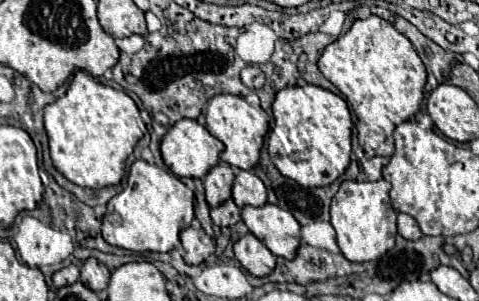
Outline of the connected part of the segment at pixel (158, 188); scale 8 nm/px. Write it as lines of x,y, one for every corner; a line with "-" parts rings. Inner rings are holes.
135,160
129,168
127,188
107,202
101,234
107,244
131,252
169,252
177,248
179,232
195,218
194,193
173,172
161,170
145,160

